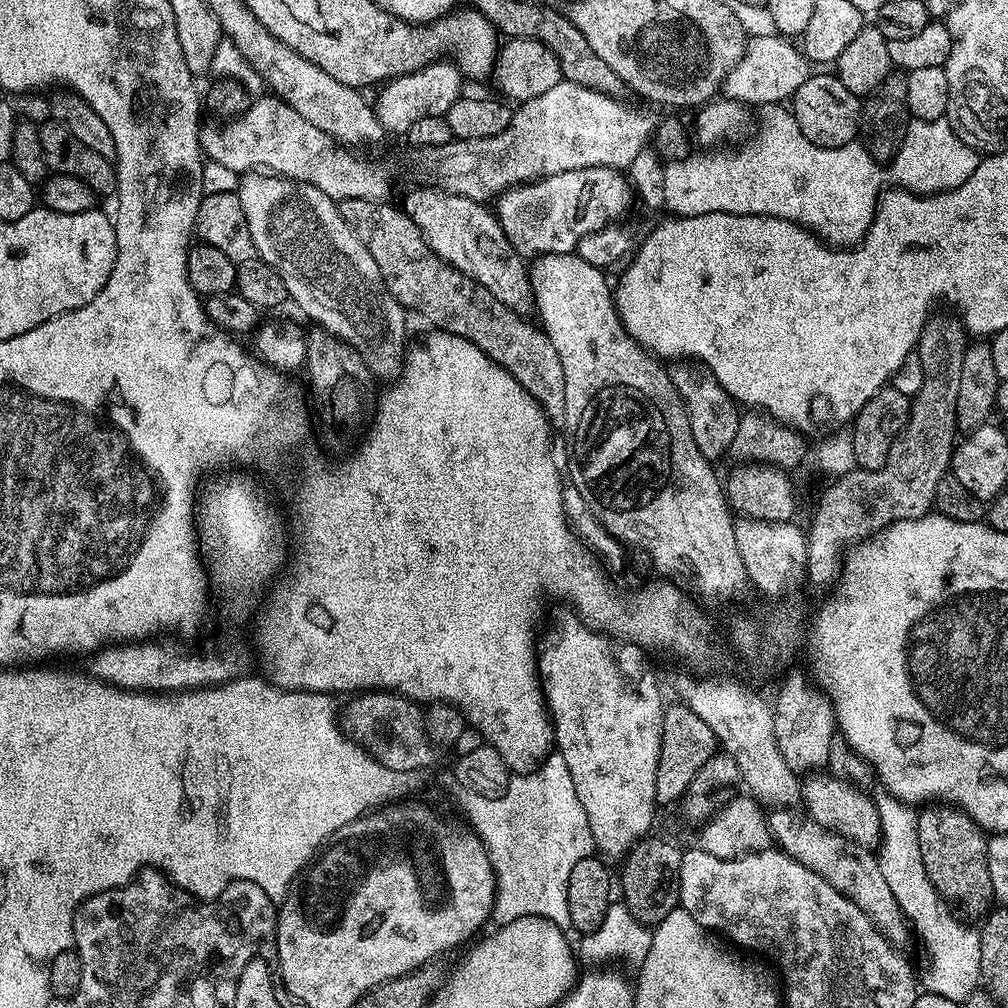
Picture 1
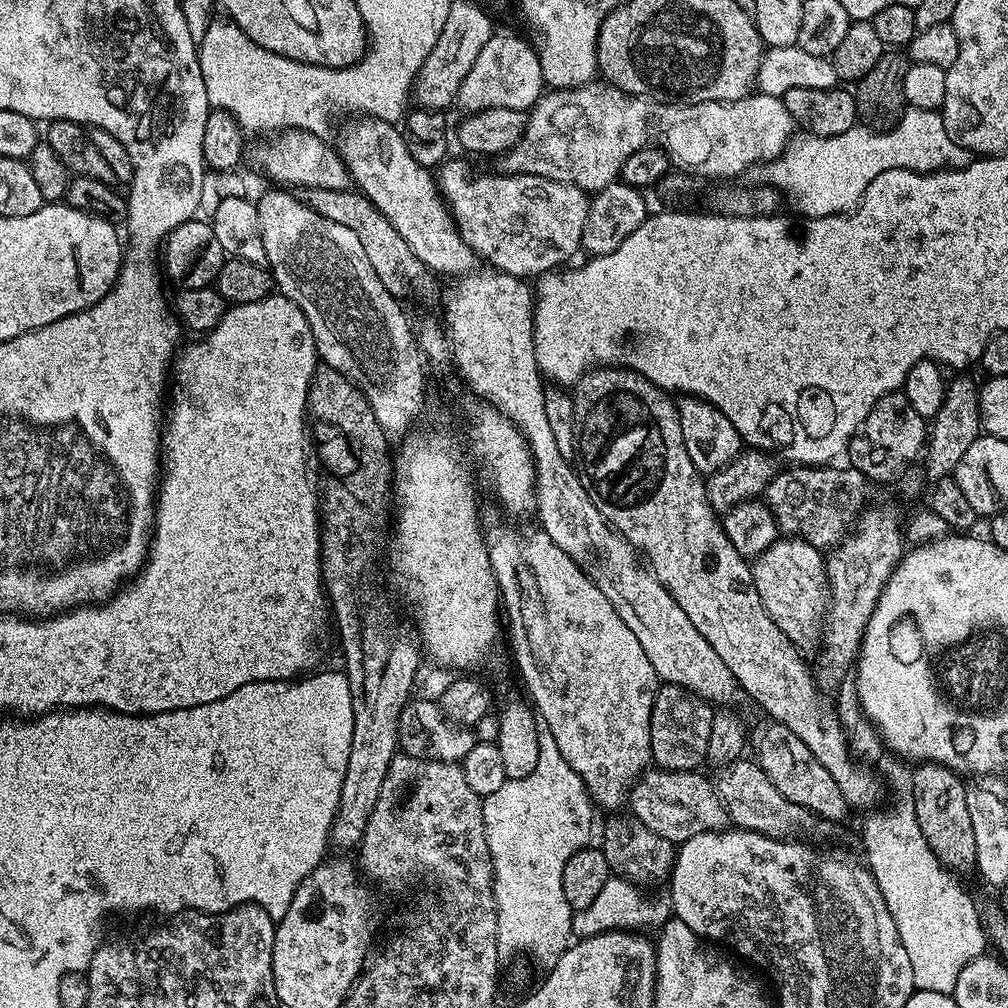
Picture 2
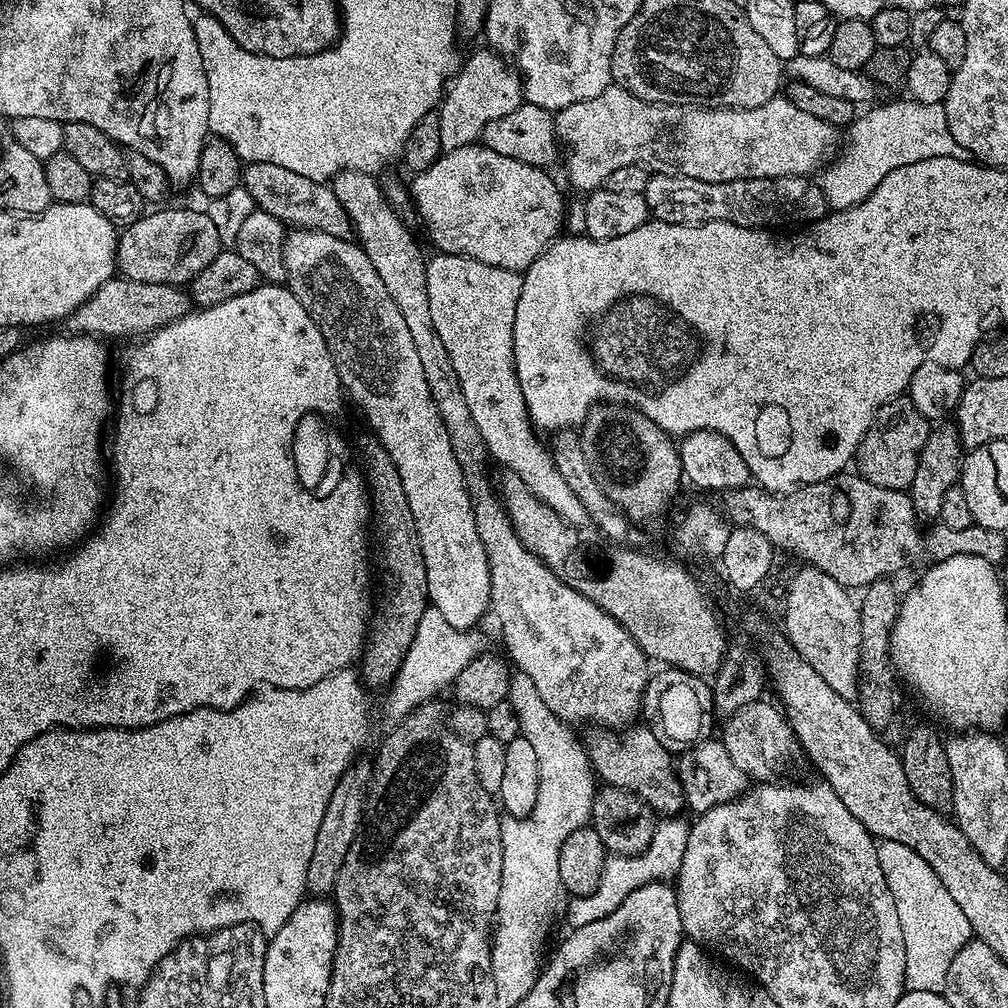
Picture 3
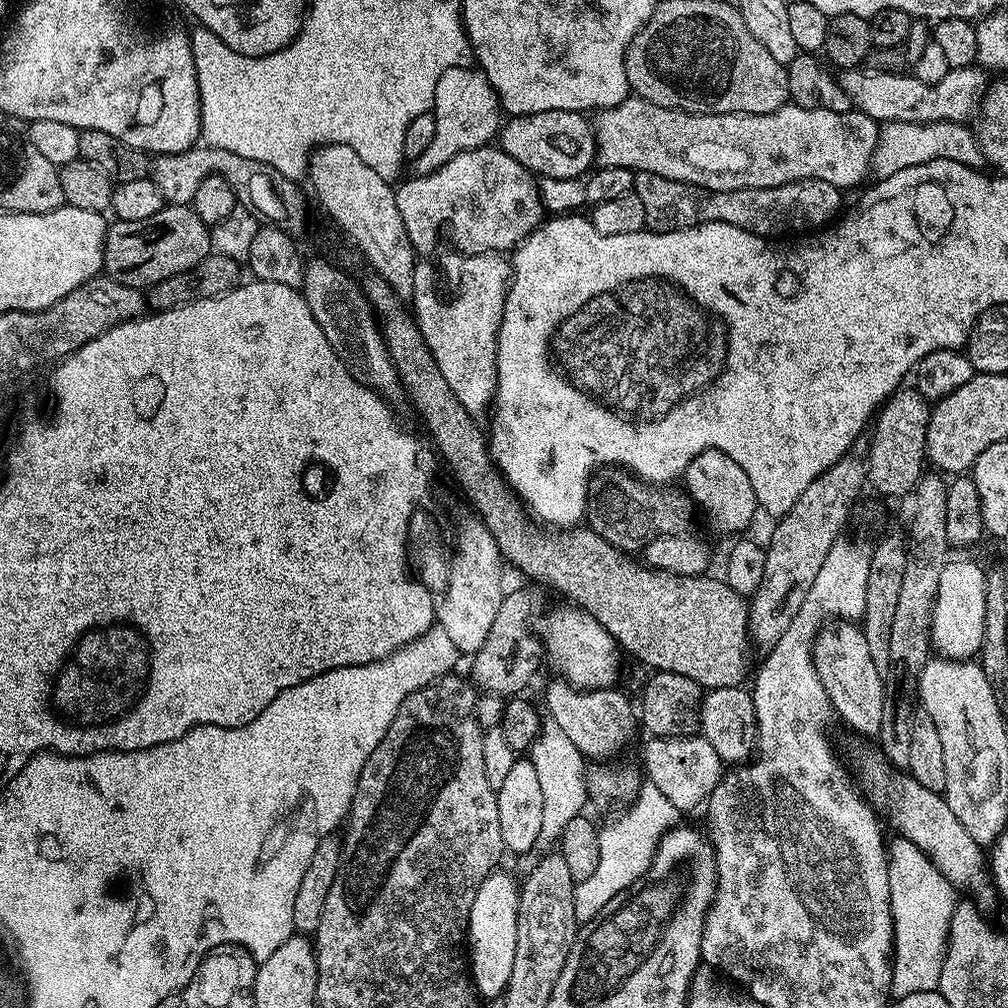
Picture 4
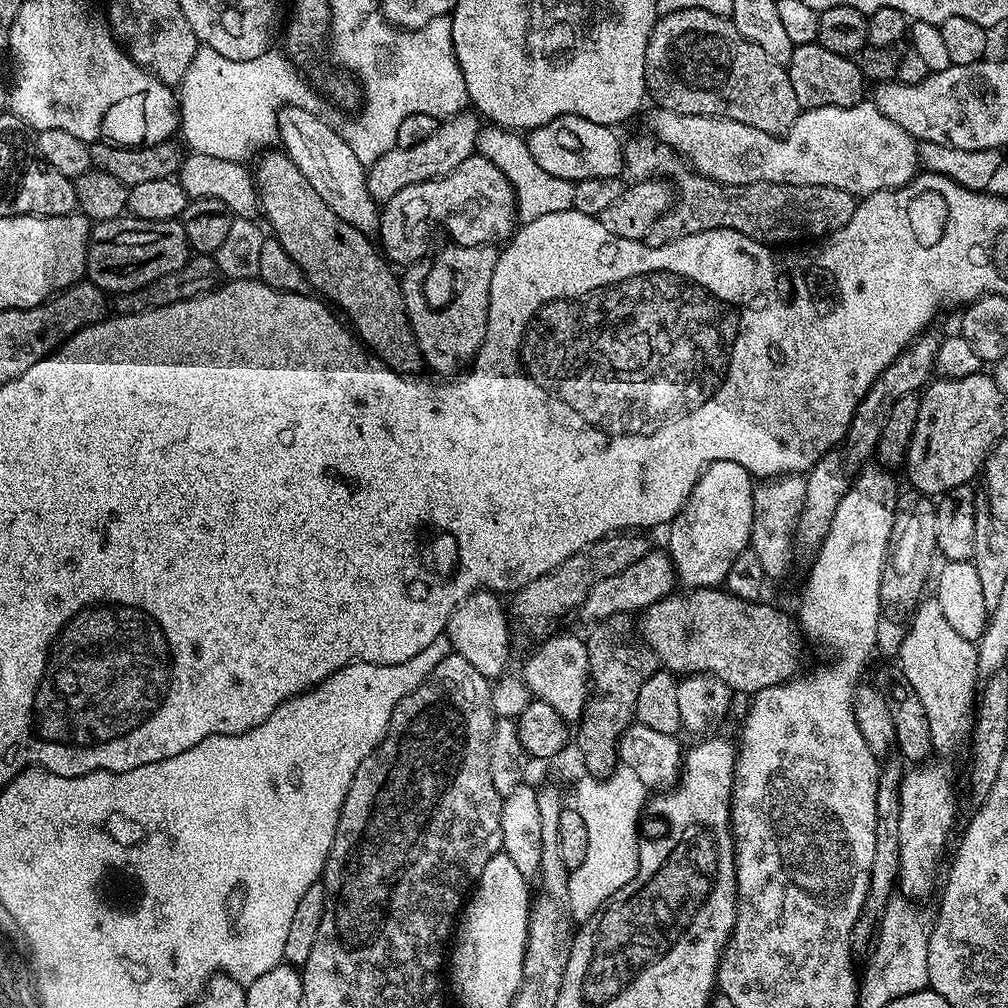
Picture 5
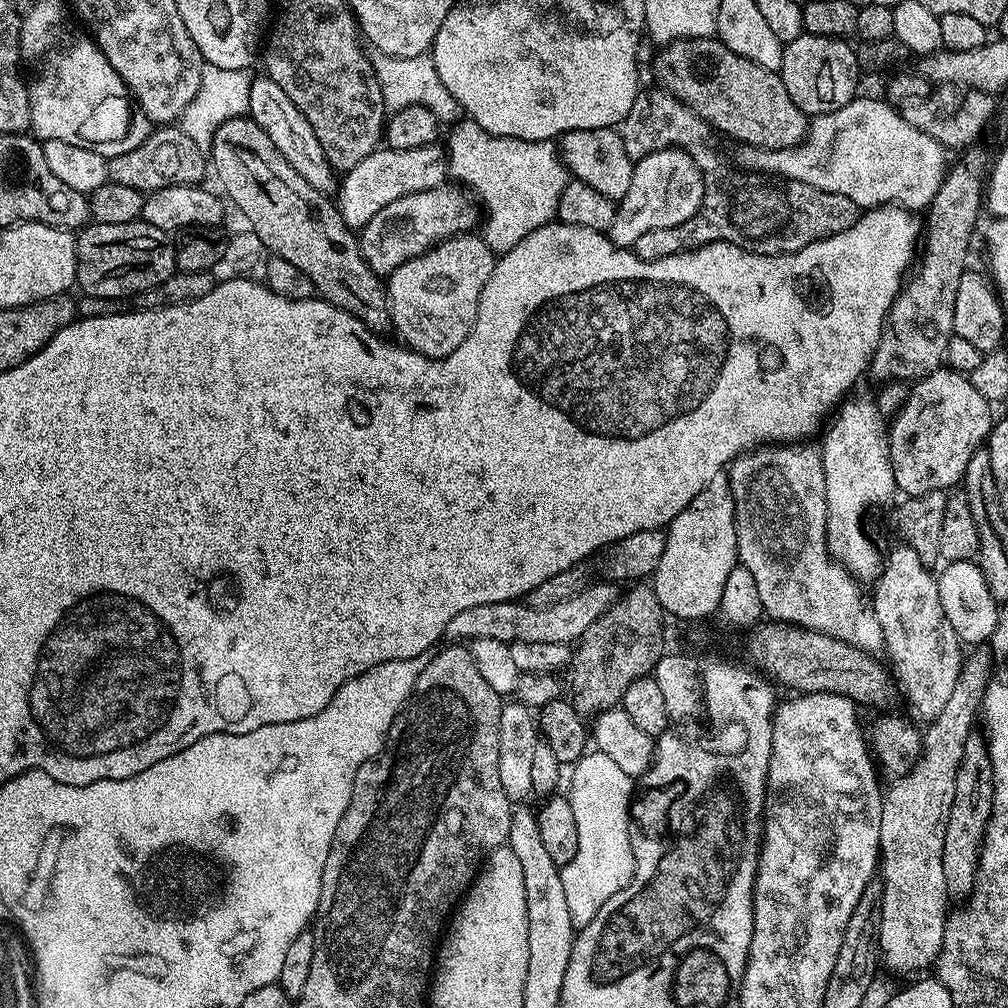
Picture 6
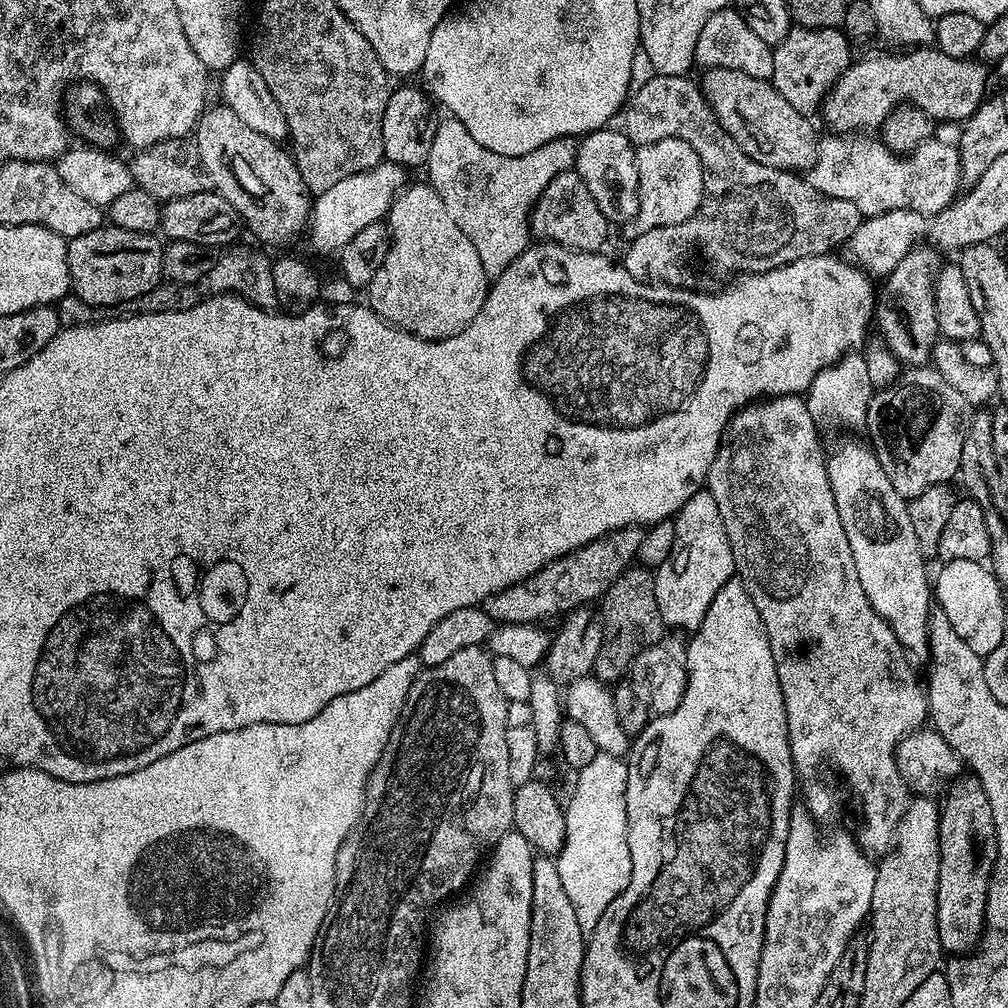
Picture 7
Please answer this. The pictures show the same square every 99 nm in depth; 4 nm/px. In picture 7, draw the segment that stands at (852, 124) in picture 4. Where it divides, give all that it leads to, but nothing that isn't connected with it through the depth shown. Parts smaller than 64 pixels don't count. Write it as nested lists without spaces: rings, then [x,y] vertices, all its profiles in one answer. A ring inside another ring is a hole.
[[[872,134],[828,135],[832,136],[819,141],[816,161],[808,169],[806,179],[814,190],[822,190],[829,198],[854,202],[861,217],[890,210],[914,210],[931,218],[956,200],[961,191],[960,149],[955,143],[933,138],[912,152],[897,154]]]

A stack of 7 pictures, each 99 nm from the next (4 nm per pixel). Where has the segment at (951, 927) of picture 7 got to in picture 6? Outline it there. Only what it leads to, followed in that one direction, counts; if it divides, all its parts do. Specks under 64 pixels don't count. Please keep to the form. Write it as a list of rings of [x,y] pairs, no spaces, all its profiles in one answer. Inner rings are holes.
[[[973,734],[966,738],[966,746],[962,750],[962,762],[958,766],[958,778],[954,782],[954,806],[950,806],[946,842],[942,846],[942,874],[946,874],[946,886],[953,897],[967,897],[976,884],[980,847],[993,802],[994,770],[988,757],[988,745],[983,735]]]

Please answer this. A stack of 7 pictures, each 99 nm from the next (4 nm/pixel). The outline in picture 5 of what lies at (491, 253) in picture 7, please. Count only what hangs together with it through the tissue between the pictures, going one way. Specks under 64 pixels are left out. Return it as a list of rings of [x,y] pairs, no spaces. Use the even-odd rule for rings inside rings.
[[[499,126],[481,127],[478,152],[490,162],[494,162],[494,166],[498,166],[500,173],[510,182],[512,193],[516,195],[516,214],[521,221],[542,218],[542,214],[558,214],[558,210],[572,207],[573,181],[546,174],[546,170],[542,170],[538,162],[534,162],[534,154],[530,154],[528,141],[519,131]]]

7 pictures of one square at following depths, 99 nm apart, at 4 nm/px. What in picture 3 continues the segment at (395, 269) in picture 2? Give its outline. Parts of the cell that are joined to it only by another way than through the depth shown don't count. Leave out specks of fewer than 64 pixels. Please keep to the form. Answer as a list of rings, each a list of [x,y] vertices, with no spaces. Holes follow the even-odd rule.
[[[262,162],[248,164],[243,169],[242,186],[250,194],[250,198],[254,198],[259,211],[278,218],[285,226],[291,226],[293,229],[313,228],[319,232],[334,234],[334,238],[345,238],[349,235],[350,225],[346,210],[342,210],[342,202],[338,202],[338,196],[328,184],[302,178],[302,174],[286,170],[286,166]]]

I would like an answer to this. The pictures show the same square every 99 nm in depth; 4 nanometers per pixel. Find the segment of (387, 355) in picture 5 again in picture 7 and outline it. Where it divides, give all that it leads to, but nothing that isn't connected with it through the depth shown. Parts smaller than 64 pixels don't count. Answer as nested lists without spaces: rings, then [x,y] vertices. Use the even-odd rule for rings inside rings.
[[[226,106],[220,108],[209,107],[201,112],[194,129],[194,143],[198,154],[202,158],[204,171],[208,173],[211,187],[219,192],[230,206],[234,206],[240,215],[243,227],[248,228],[260,240],[268,244],[284,244],[291,236],[305,231],[308,217],[312,210],[312,200],[308,188],[298,174],[298,166],[287,151],[284,152],[277,141],[258,134],[258,130],[250,130],[234,110]]]

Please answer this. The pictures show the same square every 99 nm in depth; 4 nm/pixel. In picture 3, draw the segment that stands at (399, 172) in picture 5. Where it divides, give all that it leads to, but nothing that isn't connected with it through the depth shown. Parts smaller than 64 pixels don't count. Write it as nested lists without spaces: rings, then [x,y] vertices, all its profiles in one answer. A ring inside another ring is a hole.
[[[490,48],[474,53],[445,83],[438,106],[444,151],[477,143],[485,127],[516,110],[523,99],[523,77],[509,61]]]

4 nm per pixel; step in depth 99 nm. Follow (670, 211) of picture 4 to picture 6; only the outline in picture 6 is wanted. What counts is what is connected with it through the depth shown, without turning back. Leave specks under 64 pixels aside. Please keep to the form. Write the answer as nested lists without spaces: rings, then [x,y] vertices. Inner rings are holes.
[[[659,86],[645,87],[634,98],[634,106],[630,106],[630,114],[620,121],[618,131],[622,138],[622,146],[626,146],[626,154],[632,161],[641,160],[646,154],[666,150],[667,148],[681,148],[698,166],[704,175],[704,197],[700,209],[686,222],[678,226],[666,226],[662,230],[650,230],[650,234],[642,234],[638,242],[634,242],[631,251],[643,260],[657,260],[674,254],[689,252],[719,240],[737,244],[740,248],[747,248],[750,252],[777,256],[787,252],[802,250],[802,246],[810,246],[810,242],[818,242],[822,238],[830,238],[850,226],[854,226],[858,209],[850,198],[842,198],[842,194],[830,194],[830,190],[818,190],[818,186],[806,186],[806,182],[794,182],[781,176],[767,176],[764,172],[749,172],[728,160],[720,152],[712,149],[712,144],[704,140],[710,135],[706,121],[690,106],[686,106],[674,94],[665,92]]]

